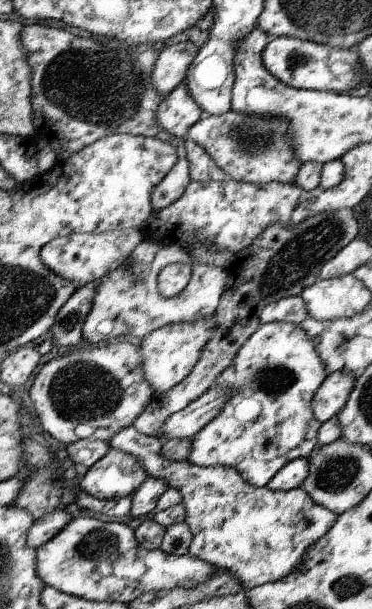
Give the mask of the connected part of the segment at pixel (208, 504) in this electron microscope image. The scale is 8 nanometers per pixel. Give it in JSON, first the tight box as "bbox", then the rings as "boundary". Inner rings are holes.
{"bbox":[108,425,338,591],"boundary":[[[132,425],[108,444],[111,449],[133,455],[148,476],[164,479],[169,487],[181,492],[186,506],[185,522],[193,532],[189,554],[233,572],[246,591],[296,572],[310,546],[336,525],[338,516],[315,503],[301,487],[288,491],[272,491],[267,486],[254,488],[235,468],[168,461],[161,456],[162,442],[156,436],[141,434]]]}

